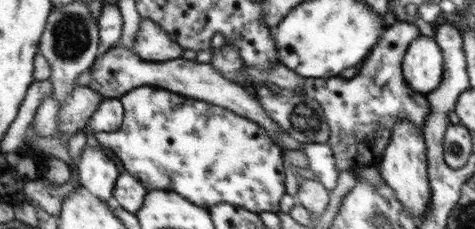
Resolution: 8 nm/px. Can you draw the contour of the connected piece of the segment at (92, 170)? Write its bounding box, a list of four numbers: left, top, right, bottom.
[77,145,119,203]

